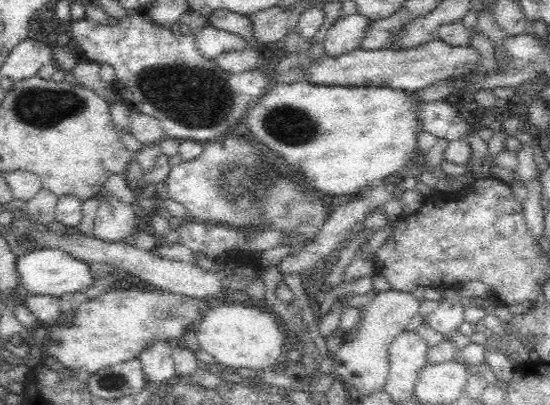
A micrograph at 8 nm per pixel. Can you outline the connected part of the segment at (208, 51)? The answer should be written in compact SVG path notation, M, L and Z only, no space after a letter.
M210 24L200 29L195 44L199 52L209 60L215 60L224 53L238 51L244 47L257 47L254 43L248 44L244 38L234 33L216 29Z

